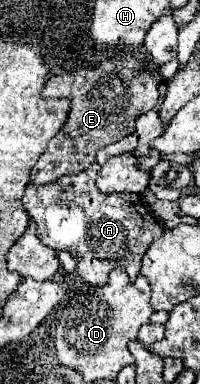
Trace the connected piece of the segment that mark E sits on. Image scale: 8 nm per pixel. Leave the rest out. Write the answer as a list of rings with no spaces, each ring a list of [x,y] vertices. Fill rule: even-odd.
[[[107,48],[105,70],[79,70],[75,74],[59,74],[50,78],[41,96],[45,100],[64,99],[71,102],[65,126],[51,138],[47,150],[41,154],[31,170],[31,184],[49,184],[61,176],[83,172],[95,162],[95,152],[135,132],[135,118],[153,110],[159,102],[157,68],[145,60],[141,48]]]

